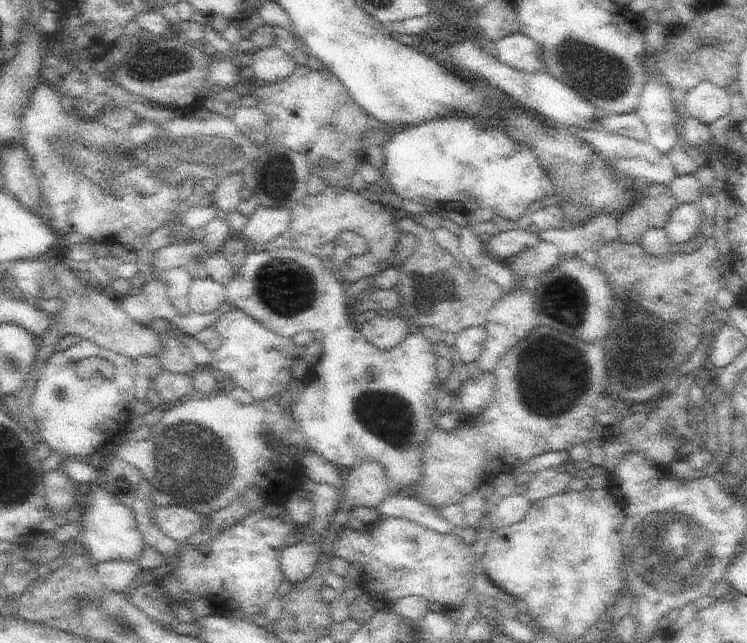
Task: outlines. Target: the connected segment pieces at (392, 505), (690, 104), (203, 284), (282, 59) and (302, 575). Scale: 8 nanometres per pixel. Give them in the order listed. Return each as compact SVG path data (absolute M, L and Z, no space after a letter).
M397 491L391 492L378 506L378 510L383 518L408 519L444 534L452 533L453 526L443 516L414 496L407 496Z
M710 81L700 83L685 97L685 114L707 125L729 117L731 108L731 90Z
M208 276L202 279L194 277L188 295L193 314L210 317L227 307L227 286Z
M278 46L267 49L252 49L253 60L250 67L254 76L266 82L282 82L295 72L299 65L293 55L288 54Z
M300 542L288 547L281 554L281 569L286 581L293 586L310 578L318 563L322 550L317 543Z

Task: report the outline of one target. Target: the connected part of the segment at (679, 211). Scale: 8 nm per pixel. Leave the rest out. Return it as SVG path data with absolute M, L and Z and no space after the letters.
M682 203L672 213L671 219L664 227L674 243L680 243L696 238L703 226L703 210L697 203Z

